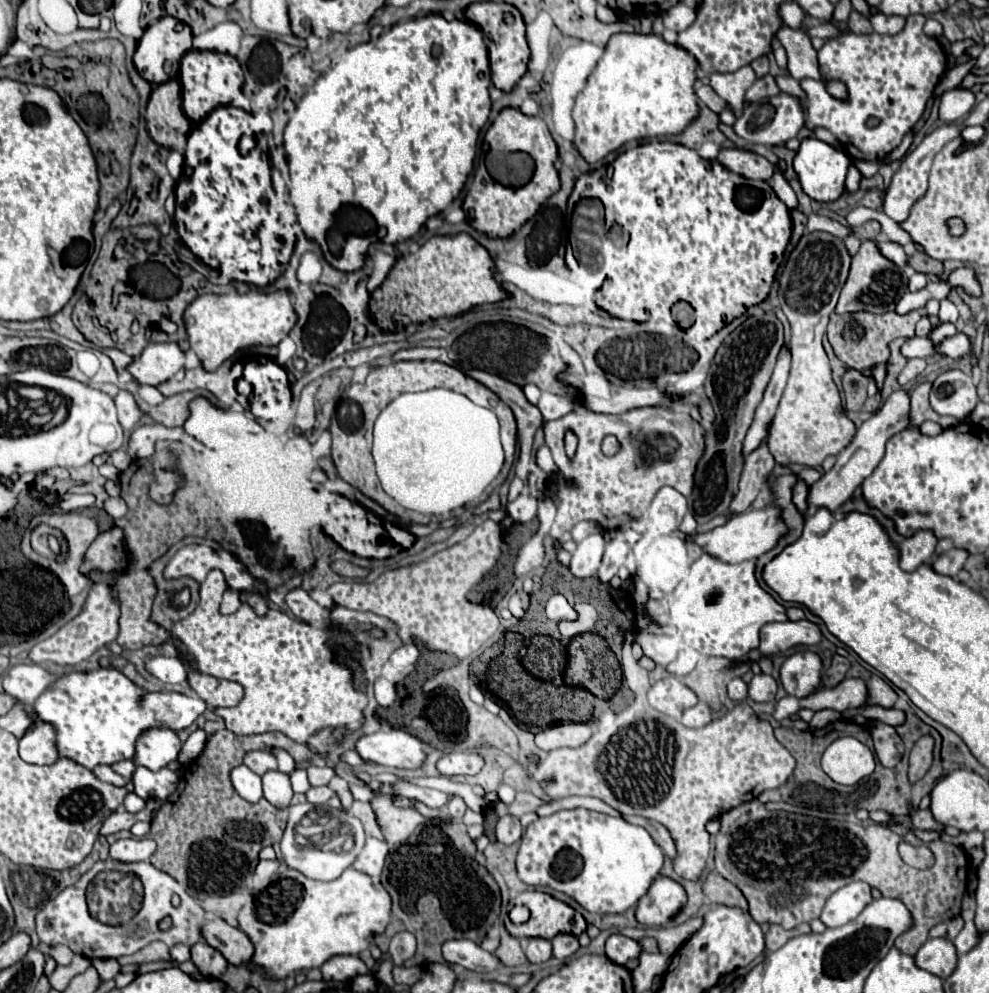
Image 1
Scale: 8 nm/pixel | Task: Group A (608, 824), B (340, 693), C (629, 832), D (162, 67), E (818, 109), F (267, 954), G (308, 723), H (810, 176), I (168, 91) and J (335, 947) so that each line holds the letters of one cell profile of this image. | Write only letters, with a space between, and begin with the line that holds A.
A C
B G
D
E
F J
H
I

